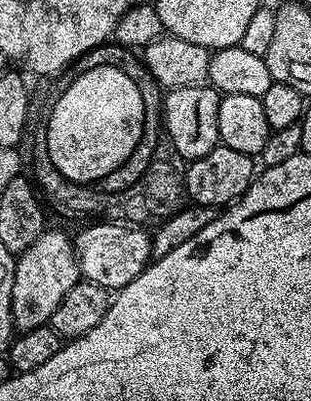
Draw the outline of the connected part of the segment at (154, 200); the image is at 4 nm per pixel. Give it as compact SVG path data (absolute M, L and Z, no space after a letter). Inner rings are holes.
M32 103L27 108L27 122L23 128L17 152L20 162L25 166L36 190L41 194L42 200L46 202L49 209L49 204L51 204L53 212L60 213L63 217L83 217L88 213L91 216L88 218L99 223L147 227L150 226L150 221L158 223L185 208L185 202L188 200L188 162L184 161L182 155L167 143L160 144L159 148L155 150L145 175L141 175L141 179L137 179L137 183L133 183L133 187L116 193L96 191L96 193L91 193L87 197L88 190L84 186L78 185L76 181L65 180L61 171L57 171L57 167L53 167L53 163L49 159L49 147L47 146L48 116L48 110L46 108L38 109L38 104Z

